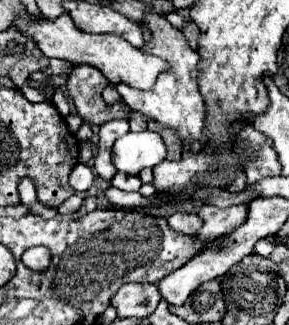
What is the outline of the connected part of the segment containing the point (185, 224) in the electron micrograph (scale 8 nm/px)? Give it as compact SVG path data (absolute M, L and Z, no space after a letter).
M185 212L183 214L173 214L173 216L167 218L167 222L169 222L169 226L173 230L183 232L183 234L189 234L189 236L193 236L201 228L199 214L185 214Z

